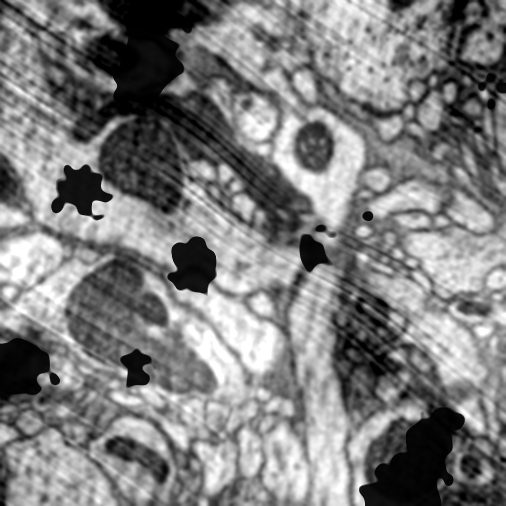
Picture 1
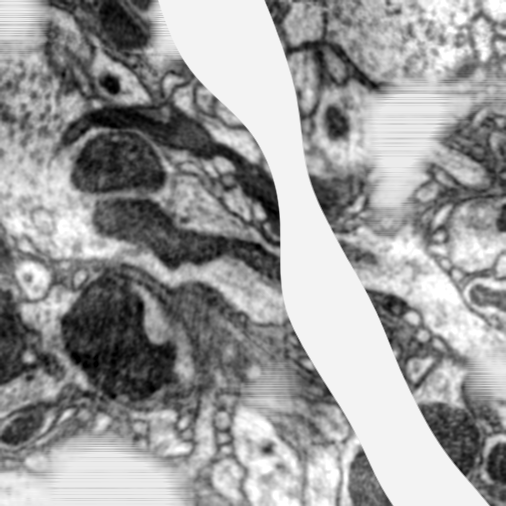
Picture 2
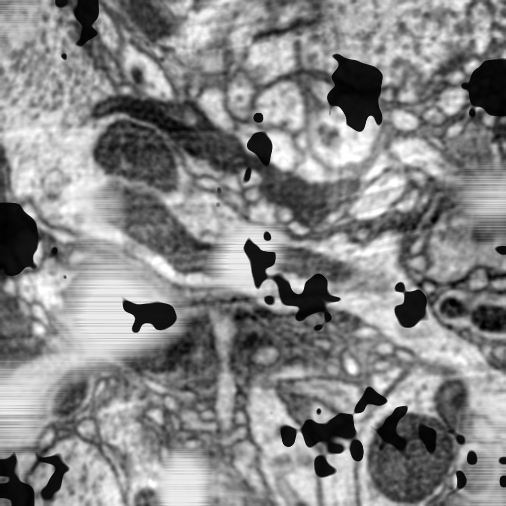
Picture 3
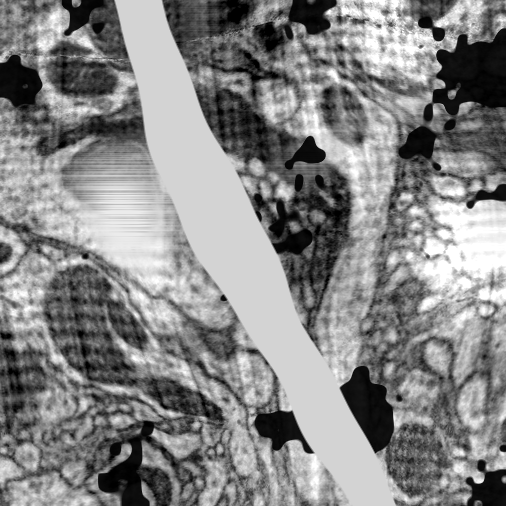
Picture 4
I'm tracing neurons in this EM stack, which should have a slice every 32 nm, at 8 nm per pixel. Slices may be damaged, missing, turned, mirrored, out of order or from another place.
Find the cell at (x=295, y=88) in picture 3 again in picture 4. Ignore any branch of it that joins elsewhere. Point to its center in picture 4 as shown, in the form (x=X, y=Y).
(x=276, y=100)

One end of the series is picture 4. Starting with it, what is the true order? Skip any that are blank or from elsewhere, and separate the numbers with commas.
4, 1, 2, 3

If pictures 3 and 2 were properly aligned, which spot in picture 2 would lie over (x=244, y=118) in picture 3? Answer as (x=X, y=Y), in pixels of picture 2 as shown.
(x=212, y=114)

